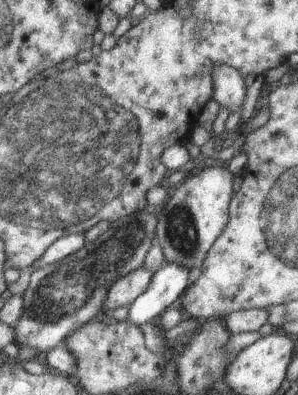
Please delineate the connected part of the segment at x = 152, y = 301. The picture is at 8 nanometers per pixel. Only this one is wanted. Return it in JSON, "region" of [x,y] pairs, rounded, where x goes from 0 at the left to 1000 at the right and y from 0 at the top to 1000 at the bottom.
{"region":[[[554,666],[510,699],[497,732],[433,772],[433,820],[470,825],[530,808],[634,724],[651,686],[594,666]]]}

